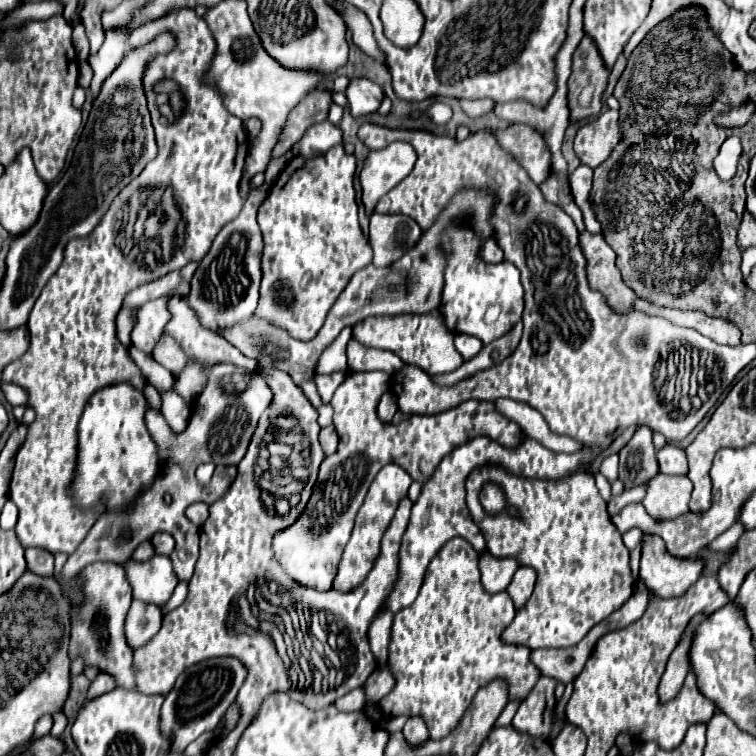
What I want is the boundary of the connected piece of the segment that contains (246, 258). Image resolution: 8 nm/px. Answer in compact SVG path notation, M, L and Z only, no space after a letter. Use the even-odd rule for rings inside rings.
M262 184L260 188L254 188L250 196L246 198L242 212L236 220L232 220L220 234L216 236L210 252L200 262L194 278L192 278L192 290L188 294L188 304L198 314L198 320L204 328L210 328L218 332L224 326L232 326L232 322L240 322L248 318L258 304L258 288L262 280L260 260L262 260L262 234L256 222L256 212L262 200L268 194L268 186ZM214 270L214 286L210 272Z

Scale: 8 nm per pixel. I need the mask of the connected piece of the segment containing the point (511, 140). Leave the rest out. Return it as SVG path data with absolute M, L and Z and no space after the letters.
M512 124L504 132L496 132L496 138L504 150L512 152L514 158L526 168L534 184L544 184L550 178L552 154L544 138L526 124Z

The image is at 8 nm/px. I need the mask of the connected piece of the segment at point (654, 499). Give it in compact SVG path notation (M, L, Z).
M658 474L648 482L644 508L656 520L678 518L688 510L690 494L692 494L692 482L686 476Z

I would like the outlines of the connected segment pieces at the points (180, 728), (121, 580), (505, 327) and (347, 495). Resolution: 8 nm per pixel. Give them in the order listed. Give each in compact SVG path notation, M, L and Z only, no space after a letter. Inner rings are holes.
M210 658L198 662L182 672L174 688L164 696L162 704L162 730L172 738L176 750L184 752L190 742L194 742L204 732L214 732L220 718L226 714L228 706L234 702L240 686L246 680L246 666L238 658Z
M94 562L82 570L86 602L72 618L70 658L80 654L88 666L98 666L102 672L112 674L118 686L136 688L136 674L132 670L132 650L124 642L124 618L132 602L132 588L126 578L126 570L118 564Z
M454 220L440 238L440 250L446 258L444 268L444 290L442 290L442 302L440 302L440 314L444 316L446 328L454 334L470 334L480 338L484 344L490 344L492 340L504 336L520 318L524 310L524 290L520 284L520 272L516 266L503 260L500 264L488 264L480 260L480 238L472 230L472 226L466 220Z
M348 372L348 378L336 388L330 404L334 408L334 428L340 436L338 450L324 458L304 514L274 538L276 558L280 558L284 570L314 590L332 588L336 562L340 562L340 554L350 538L354 516L382 466L398 464L410 468L410 476L424 484L446 454L476 436L488 436L506 448L516 448L526 438L516 422L496 410L494 402L482 400L466 400L440 414L412 415L392 428L380 422L376 414L380 398L389 390L388 378L386 372Z

